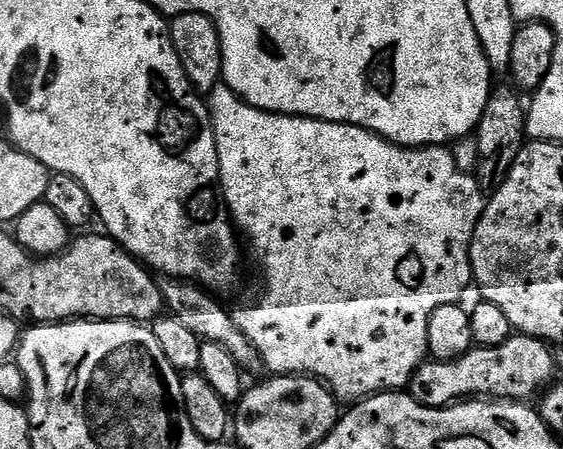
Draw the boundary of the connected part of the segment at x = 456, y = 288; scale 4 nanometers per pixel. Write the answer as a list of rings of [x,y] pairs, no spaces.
[[[219,84],[210,89],[208,95],[208,109],[210,112],[210,123],[214,129],[214,139],[216,140],[216,152],[218,153],[218,177],[220,179],[220,194],[224,199],[224,205],[237,229],[242,230],[250,237],[250,242],[254,245],[254,250],[258,253],[258,258],[262,261],[262,270],[266,273],[266,295],[259,300],[255,306],[242,306],[239,310],[233,311],[234,322],[244,332],[244,336],[256,348],[258,357],[263,367],[270,369],[271,375],[279,374],[301,374],[317,378],[330,387],[335,398],[342,404],[357,404],[371,394],[380,394],[383,392],[402,392],[407,389],[412,380],[412,376],[427,361],[430,349],[428,348],[428,320],[432,320],[432,312],[436,308],[444,308],[444,304],[453,302],[461,303],[462,293],[466,289],[471,289],[472,275],[470,272],[470,242],[474,239],[474,229],[480,220],[484,209],[484,191],[478,184],[478,179],[473,173],[465,174],[456,166],[456,160],[453,159],[451,151],[446,146],[395,146],[387,138],[382,138],[378,134],[373,134],[370,130],[365,130],[359,126],[349,126],[343,122],[321,122],[315,118],[296,118],[293,114],[270,114],[266,110],[261,110],[255,106],[249,106],[242,101],[229,86]]]

